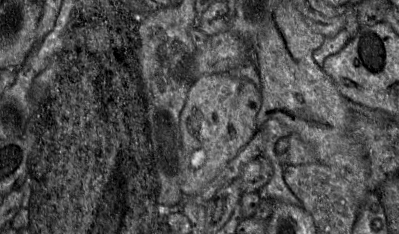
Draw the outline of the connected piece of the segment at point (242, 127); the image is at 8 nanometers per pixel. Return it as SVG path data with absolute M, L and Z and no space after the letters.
M227 72L194 80L180 115L180 185L184 196L197 196L254 137L261 102L261 90L251 81Z

